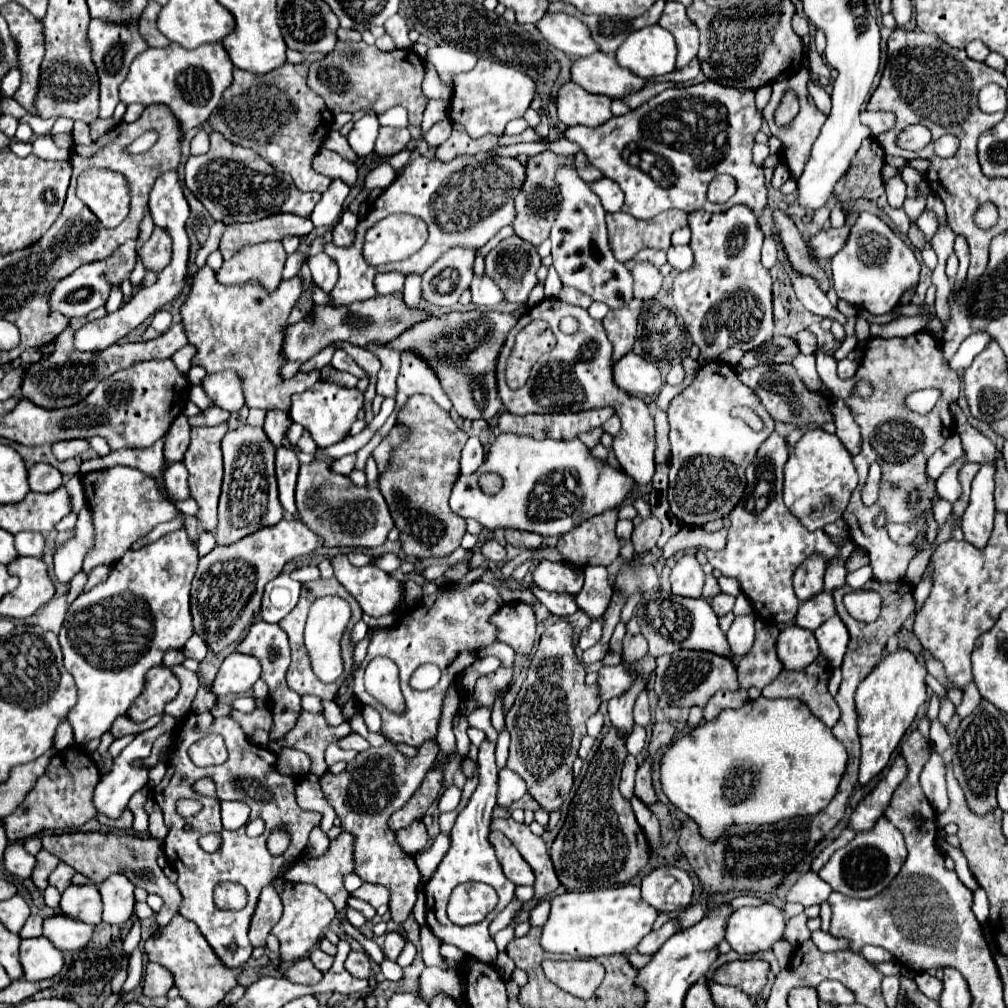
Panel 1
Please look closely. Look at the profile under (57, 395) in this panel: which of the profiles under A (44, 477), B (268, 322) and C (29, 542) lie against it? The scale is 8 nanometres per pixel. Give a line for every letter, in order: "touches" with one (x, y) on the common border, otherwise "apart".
A: apart
B: touches (185, 331)
C: apart

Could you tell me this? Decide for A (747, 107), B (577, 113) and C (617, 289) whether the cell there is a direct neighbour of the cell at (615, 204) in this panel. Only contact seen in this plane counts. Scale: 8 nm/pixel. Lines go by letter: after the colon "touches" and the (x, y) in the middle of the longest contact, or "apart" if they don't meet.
A: touches (620, 189)
B: apart
C: touches (597, 196)

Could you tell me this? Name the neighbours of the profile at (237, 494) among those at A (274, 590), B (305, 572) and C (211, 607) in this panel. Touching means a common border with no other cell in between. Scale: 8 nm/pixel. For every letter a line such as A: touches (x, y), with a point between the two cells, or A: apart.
A: apart
B: apart
C: touches (249, 533)

